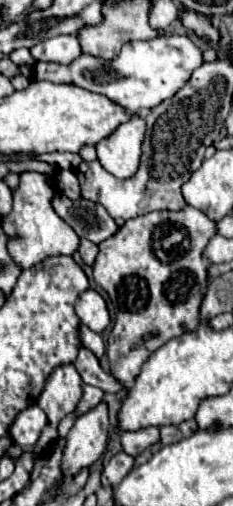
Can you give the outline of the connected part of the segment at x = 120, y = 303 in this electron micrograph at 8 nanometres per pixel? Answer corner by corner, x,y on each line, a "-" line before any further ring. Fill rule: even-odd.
184,206
178,212
158,210
130,218
124,226
118,228
114,236
98,244
98,256
92,266
92,276
94,282
108,292
116,310
116,324
108,340
108,360
114,378
122,378
122,382
134,382
142,364
150,358
152,352
156,352
168,340
178,338
184,332
194,332
194,328
198,328
198,310
206,294
206,270
210,266
208,260
202,260
202,248
206,248
206,240
210,240
214,234
216,224
208,216
202,216
202,212
198,212
196,208

